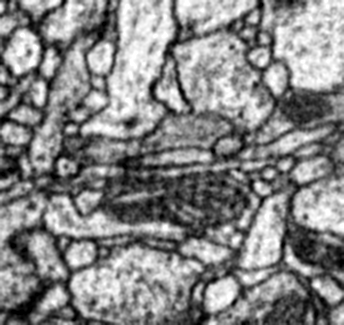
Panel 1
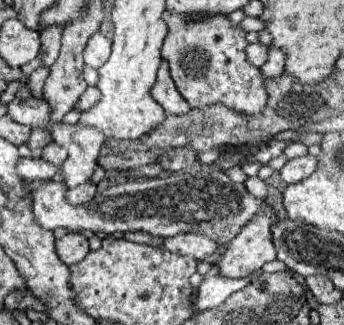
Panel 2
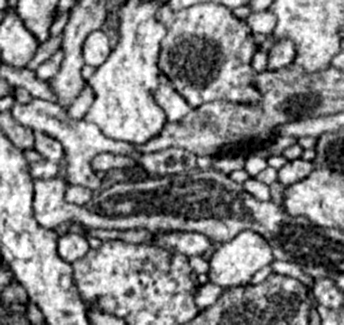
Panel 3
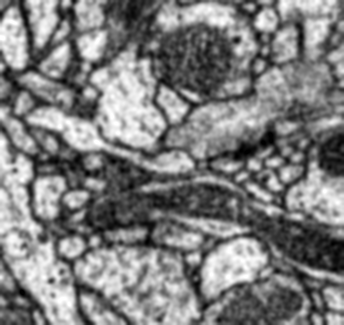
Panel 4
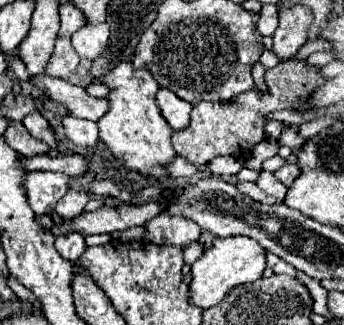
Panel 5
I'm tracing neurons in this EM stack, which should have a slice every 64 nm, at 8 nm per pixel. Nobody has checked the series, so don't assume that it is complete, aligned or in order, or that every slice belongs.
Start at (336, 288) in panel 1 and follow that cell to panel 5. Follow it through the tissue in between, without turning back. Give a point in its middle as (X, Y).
(339, 304)

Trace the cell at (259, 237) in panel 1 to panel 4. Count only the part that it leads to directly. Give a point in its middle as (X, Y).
(236, 263)

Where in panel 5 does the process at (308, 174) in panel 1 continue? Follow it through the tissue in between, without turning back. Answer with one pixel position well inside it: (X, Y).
(288, 174)

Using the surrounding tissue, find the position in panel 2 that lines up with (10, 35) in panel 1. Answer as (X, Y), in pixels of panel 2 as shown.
(5, 30)

